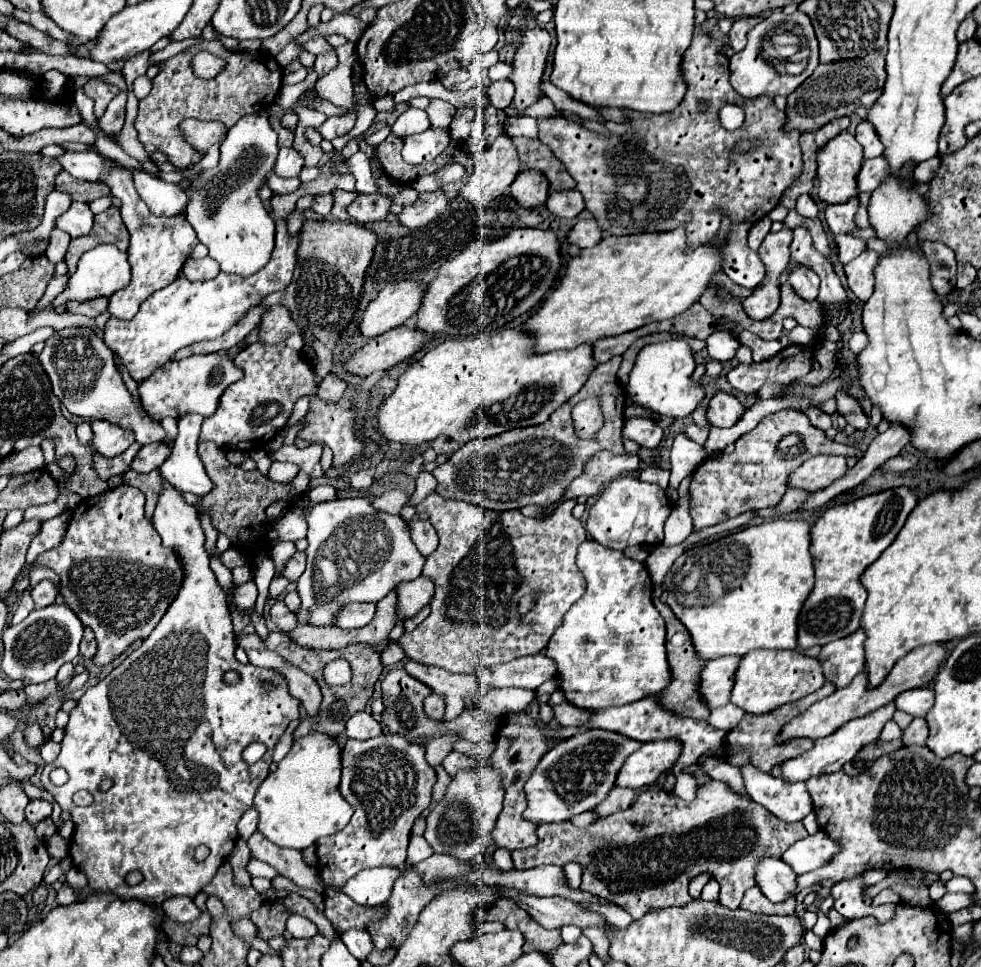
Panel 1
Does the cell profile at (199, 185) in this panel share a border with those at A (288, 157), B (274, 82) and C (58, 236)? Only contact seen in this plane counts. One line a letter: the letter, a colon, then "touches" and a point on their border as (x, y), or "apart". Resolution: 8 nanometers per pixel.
A: touches (276, 159)
B: touches (247, 115)
C: apart

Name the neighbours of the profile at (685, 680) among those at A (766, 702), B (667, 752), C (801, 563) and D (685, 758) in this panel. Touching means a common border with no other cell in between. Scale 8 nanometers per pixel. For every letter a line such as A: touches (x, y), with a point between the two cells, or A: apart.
A: apart
B: apart
C: touches (686, 630)
D: touches (675, 712)

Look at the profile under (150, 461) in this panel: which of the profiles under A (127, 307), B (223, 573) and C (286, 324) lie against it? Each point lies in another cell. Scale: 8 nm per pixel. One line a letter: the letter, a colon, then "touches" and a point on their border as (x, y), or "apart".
A: apart
B: apart
C: apart

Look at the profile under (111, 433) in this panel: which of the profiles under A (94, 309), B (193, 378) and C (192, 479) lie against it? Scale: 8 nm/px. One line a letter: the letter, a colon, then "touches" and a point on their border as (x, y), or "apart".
A: apart
B: apart
C: apart

